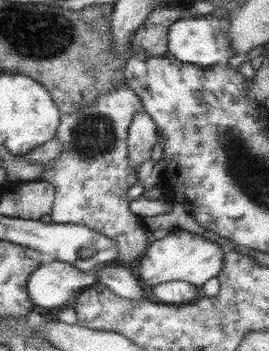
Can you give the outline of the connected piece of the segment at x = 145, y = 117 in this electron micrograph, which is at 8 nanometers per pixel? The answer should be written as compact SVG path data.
M142 111L136 114L128 131L128 166L139 170L150 160L152 148L158 138L158 127L152 117Z

